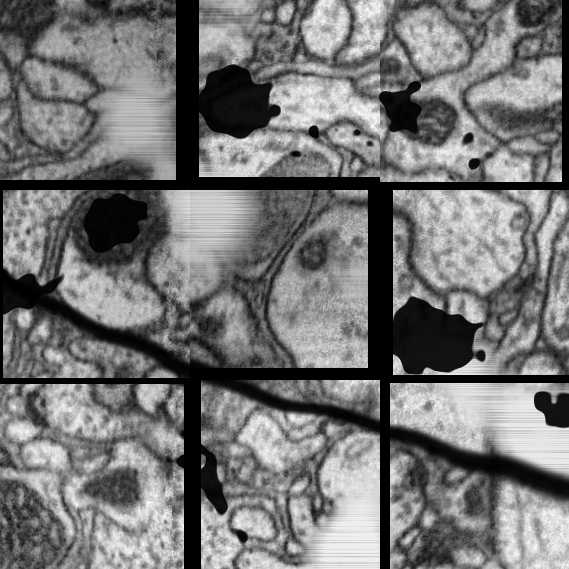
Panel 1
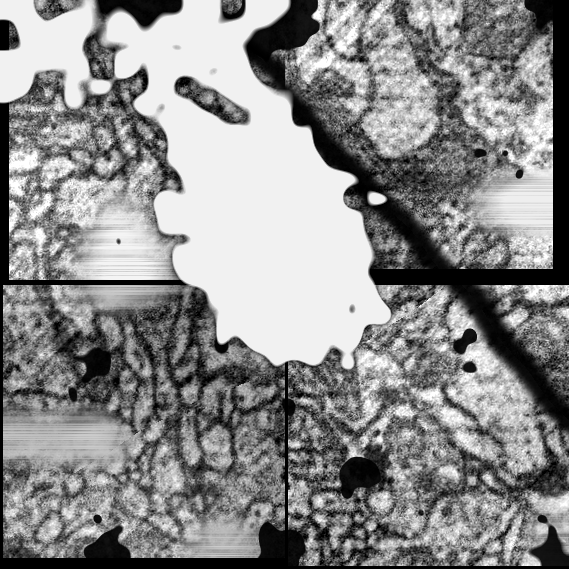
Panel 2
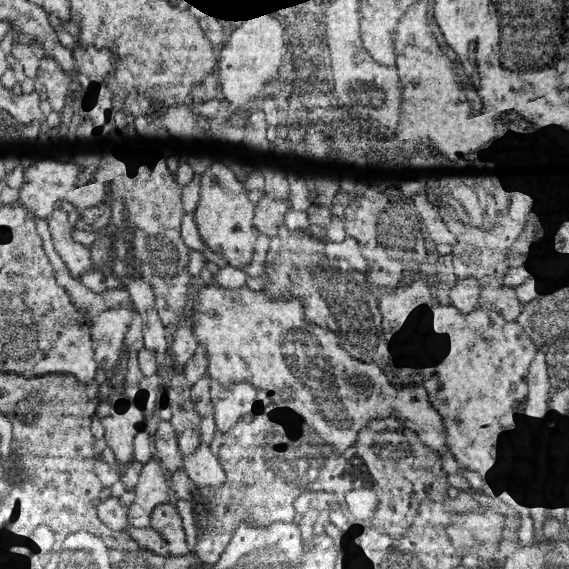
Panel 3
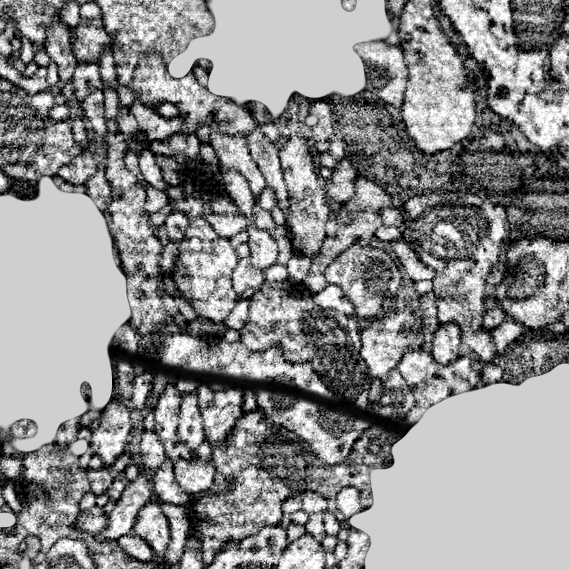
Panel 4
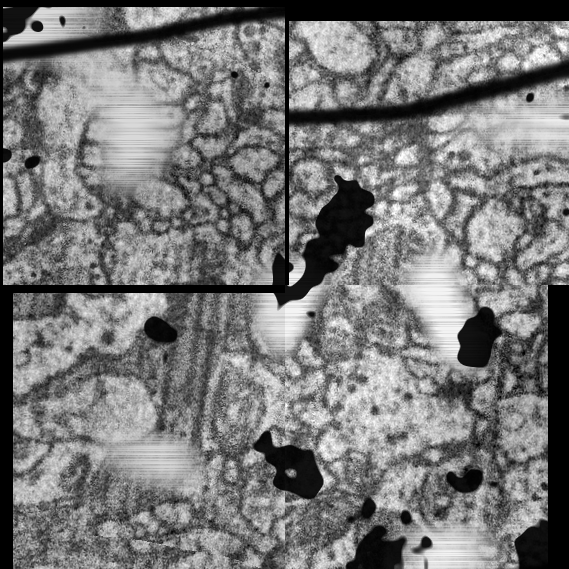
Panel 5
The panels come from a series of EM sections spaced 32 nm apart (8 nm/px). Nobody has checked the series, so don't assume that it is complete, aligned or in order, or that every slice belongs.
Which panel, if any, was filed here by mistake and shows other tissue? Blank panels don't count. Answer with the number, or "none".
1

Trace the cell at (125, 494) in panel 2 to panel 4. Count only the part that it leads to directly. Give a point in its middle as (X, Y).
(92, 521)

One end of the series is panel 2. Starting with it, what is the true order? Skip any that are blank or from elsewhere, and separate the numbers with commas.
2, 3, 4, 5

